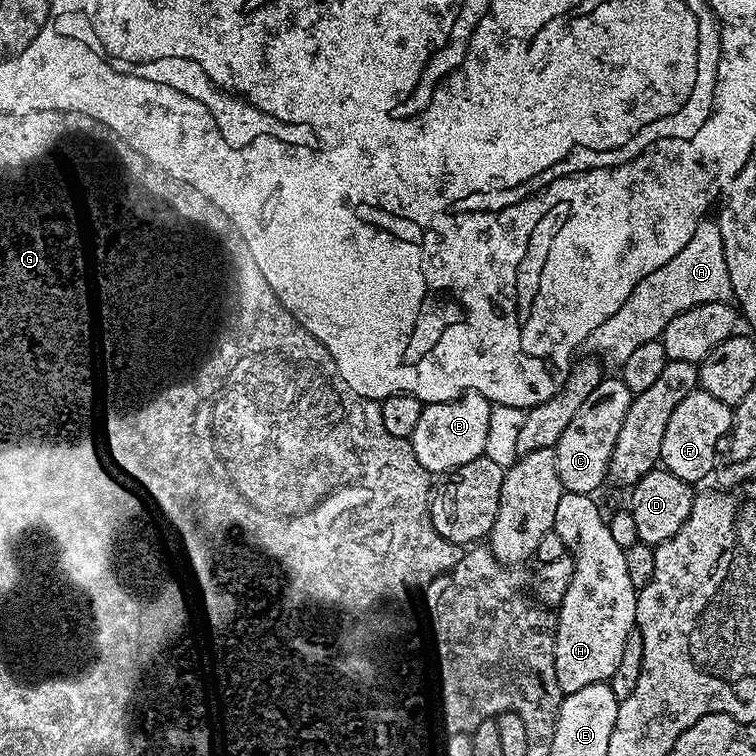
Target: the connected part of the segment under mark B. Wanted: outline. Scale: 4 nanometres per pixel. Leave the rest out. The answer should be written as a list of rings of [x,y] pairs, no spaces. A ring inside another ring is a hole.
[[[461,392],[454,400],[424,405],[418,426],[414,426],[414,434],[410,438],[418,462],[422,462],[430,474],[443,474],[483,456],[492,406],[492,401],[477,392]]]

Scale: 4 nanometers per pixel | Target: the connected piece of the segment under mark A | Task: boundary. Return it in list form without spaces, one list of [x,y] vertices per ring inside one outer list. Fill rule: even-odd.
[[[705,218],[698,222],[690,242],[686,242],[686,246],[682,246],[682,250],[678,250],[678,254],[674,254],[666,266],[658,266],[654,274],[646,274],[646,278],[634,286],[630,298],[622,302],[618,314],[610,314],[610,318],[606,318],[606,322],[602,322],[602,326],[590,334],[587,351],[598,354],[605,365],[622,365],[635,348],[642,346],[642,342],[661,339],[670,318],[682,314],[682,310],[710,302],[727,304],[732,299],[732,283],[730,270],[726,270],[722,230],[715,219]]]

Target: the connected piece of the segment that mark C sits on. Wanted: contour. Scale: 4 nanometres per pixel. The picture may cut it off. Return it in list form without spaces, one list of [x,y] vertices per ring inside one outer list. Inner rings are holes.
[[[601,379],[600,385],[590,394],[578,414],[574,414],[570,426],[562,430],[562,438],[558,438],[555,450],[558,478],[565,492],[592,496],[606,484],[610,458],[614,454],[614,442],[618,442],[618,433],[626,419],[626,410],[630,410],[632,405],[633,395],[624,380]]]

